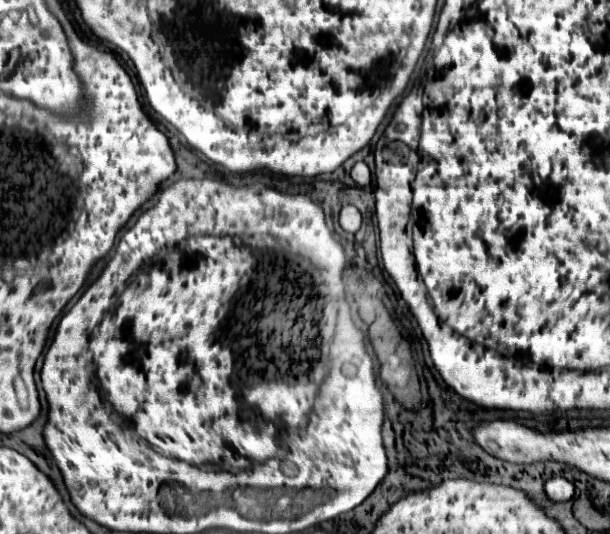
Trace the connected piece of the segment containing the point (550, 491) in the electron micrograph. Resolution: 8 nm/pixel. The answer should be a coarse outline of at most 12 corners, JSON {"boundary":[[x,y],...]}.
{"boundary":[[560,476],[548,478],[544,490],[552,500],[570,500],[574,484]]}

